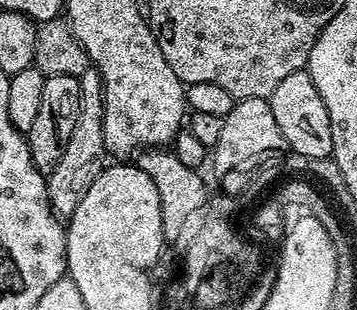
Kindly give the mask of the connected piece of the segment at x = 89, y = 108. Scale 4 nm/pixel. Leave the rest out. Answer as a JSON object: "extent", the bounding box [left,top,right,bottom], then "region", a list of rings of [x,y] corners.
{"extent":[46,70,107,218],"region":[[[88,70],[79,77],[81,102],[77,114],[77,126],[73,126],[73,134],[69,134],[69,142],[65,146],[65,154],[61,162],[46,177],[47,196],[51,200],[51,207],[60,217],[70,218],[73,210],[85,198],[85,190],[93,186],[93,178],[101,174],[105,167],[103,156],[107,152],[103,137],[103,78],[98,72]]]}

